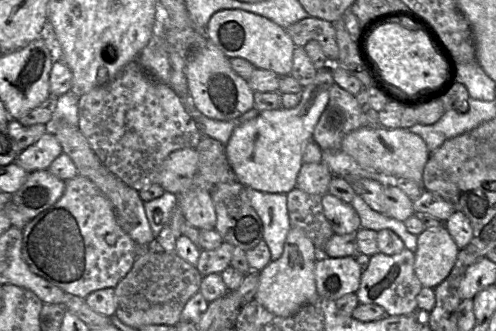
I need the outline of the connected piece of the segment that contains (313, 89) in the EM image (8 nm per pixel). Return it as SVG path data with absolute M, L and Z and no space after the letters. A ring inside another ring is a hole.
M330 63L318 70L313 83L304 87L296 107L262 111L257 117L236 127L225 145L225 151L238 182L247 188L268 193L287 194L296 187L304 146L313 139L317 122L328 105L331 86L335 83L334 65Z

